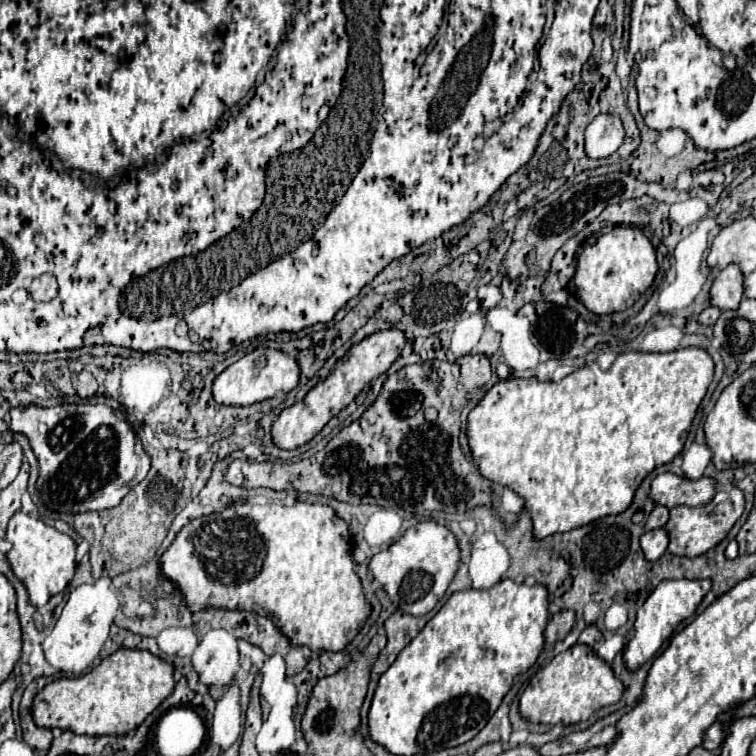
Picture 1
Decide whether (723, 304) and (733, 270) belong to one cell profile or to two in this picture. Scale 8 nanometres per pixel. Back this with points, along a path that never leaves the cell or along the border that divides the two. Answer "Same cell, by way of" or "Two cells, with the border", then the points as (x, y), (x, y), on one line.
Same cell, by way of (724, 286)

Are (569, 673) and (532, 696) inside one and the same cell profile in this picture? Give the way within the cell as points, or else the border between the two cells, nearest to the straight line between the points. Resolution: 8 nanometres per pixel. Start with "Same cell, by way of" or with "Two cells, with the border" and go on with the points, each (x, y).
Same cell, by way of (536, 695)

